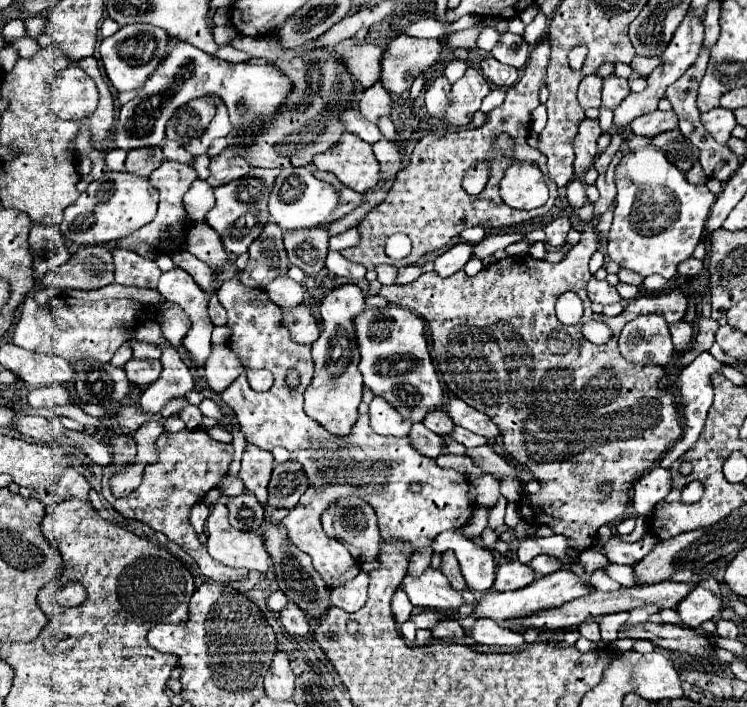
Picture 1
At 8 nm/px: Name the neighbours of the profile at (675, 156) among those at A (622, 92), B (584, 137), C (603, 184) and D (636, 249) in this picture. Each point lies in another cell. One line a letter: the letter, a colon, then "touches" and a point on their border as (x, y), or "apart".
A: apart
B: apart
C: apart
D: touches (667, 158)

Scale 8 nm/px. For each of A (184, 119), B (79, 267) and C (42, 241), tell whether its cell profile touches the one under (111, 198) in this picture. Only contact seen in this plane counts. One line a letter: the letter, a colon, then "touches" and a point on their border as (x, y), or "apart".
A: apart
B: touches (95, 244)
C: touches (63, 235)

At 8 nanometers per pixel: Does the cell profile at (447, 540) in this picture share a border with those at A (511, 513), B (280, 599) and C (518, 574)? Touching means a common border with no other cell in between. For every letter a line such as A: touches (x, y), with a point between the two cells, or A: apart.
A: apart
B: apart
C: touches (494, 576)

